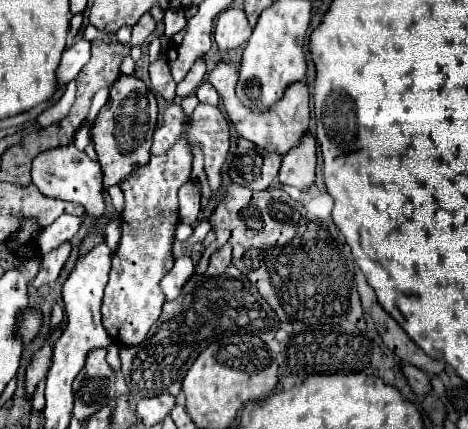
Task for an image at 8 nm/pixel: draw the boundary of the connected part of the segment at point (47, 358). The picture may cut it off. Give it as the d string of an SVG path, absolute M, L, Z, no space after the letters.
M45 344L35 356L33 356L33 360L31 360L31 364L29 364L29 368L27 368L27 374L25 374L25 390L27 390L27 396L31 398L33 396L33 390L35 390L35 386L37 386L37 382L39 380L43 380L45 378L45 374L47 374L47 370L49 370L49 366L51 366L51 348L49 348L49 344Z

